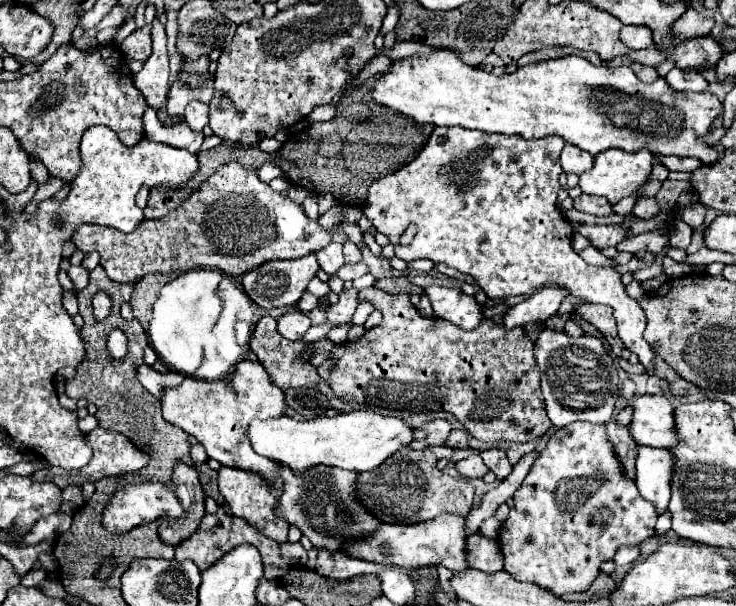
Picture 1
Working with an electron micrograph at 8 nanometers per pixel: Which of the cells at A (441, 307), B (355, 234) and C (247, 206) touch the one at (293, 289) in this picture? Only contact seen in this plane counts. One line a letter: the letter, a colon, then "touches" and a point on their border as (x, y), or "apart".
A: apart
B: apart
C: touches (278, 259)

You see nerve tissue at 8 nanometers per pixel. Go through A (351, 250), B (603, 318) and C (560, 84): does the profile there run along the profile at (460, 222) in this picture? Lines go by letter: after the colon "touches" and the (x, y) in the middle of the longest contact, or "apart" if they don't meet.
A: apart
B: touches (613, 317)
C: touches (502, 133)

